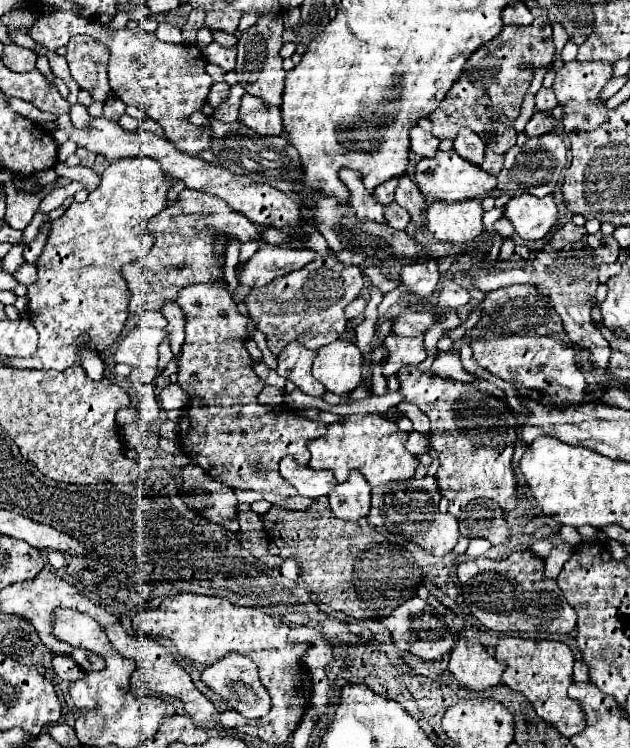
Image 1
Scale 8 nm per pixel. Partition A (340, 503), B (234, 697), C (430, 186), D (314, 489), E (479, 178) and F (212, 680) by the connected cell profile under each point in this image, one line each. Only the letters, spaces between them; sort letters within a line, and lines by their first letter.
A
B F
C E
D

